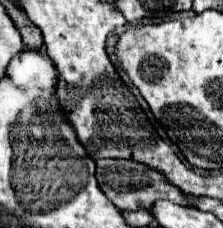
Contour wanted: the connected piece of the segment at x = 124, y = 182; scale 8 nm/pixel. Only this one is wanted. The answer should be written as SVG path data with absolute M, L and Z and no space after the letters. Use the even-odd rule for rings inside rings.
M97 160L97 182L105 196L121 210L137 210L139 206L149 210L149 206L157 200L169 200L181 206L195 206L195 202L189 200L177 186L173 186L161 172L133 160Z

